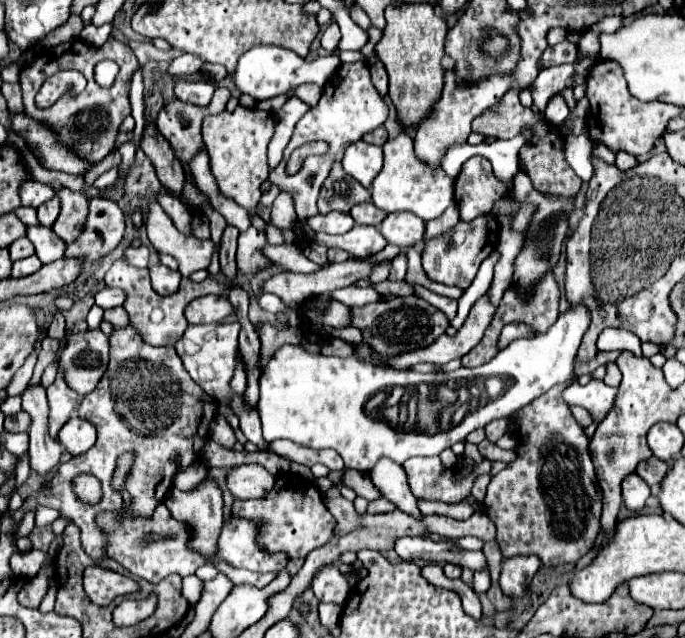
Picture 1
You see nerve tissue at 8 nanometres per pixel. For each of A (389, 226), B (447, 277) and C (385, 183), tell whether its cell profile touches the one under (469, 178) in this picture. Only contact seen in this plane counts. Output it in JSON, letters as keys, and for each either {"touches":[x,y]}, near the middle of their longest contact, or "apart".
{"A":"apart","B":{"touches":[475,217]},"C":{"touches":[453,191]}}

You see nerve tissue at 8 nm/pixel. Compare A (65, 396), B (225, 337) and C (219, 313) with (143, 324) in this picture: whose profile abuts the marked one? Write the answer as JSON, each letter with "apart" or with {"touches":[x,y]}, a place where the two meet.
{"A":"apart","B":{"touches":[181,335]},"C":{"touches":[196,298]}}

